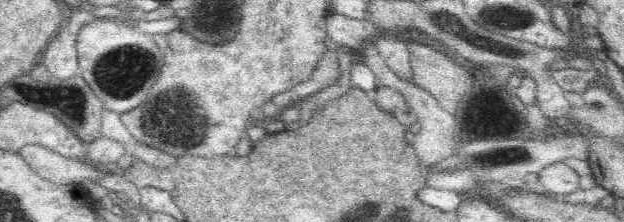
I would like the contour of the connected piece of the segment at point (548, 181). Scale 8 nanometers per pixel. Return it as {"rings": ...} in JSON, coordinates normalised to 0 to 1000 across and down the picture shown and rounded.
{"rings":[[[902,725],[888,730],[875,748],[856,797],[857,829],[870,829],[877,865],[886,874],[915,874],[928,851],[926,788],[915,752]]]}

